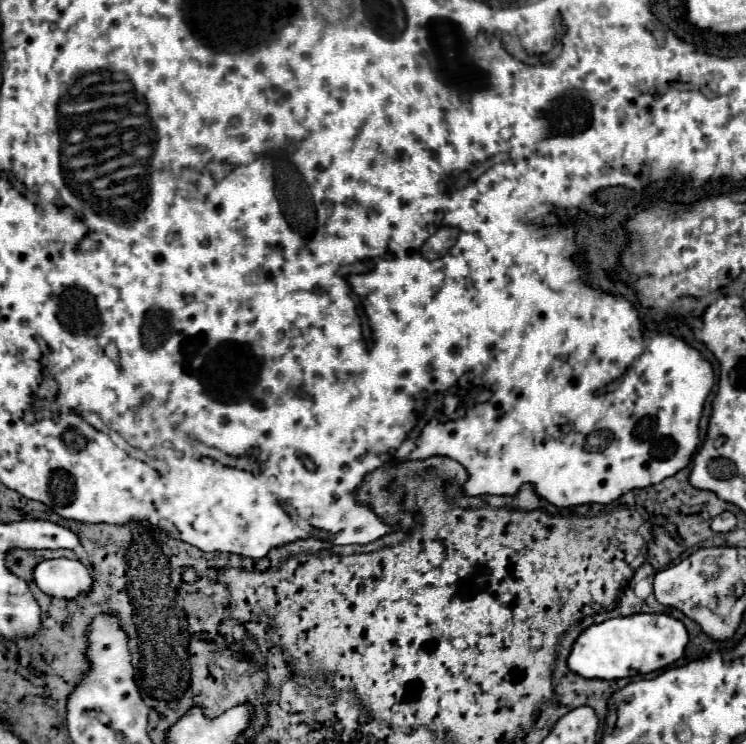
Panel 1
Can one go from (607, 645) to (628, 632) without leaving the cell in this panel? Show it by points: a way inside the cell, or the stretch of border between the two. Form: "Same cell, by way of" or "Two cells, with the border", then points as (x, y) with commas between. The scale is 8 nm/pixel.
Same cell, by way of (620, 644)

